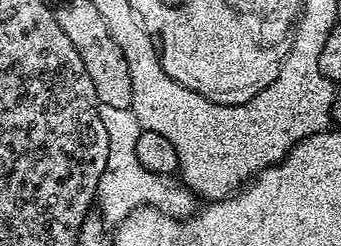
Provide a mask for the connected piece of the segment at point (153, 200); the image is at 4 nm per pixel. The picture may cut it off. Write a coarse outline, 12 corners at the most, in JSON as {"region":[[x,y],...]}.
{"region":[[99,105],[108,160],[96,203],[107,226],[153,209],[189,218],[195,194],[150,172],[131,108]]}

